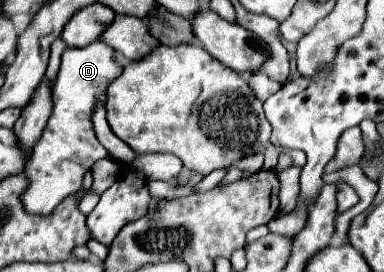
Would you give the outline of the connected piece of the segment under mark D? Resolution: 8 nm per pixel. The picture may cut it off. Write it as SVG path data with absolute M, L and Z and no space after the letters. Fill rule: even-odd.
M97 40L85 48L67 48L61 56L61 70L53 86L53 114L35 142L35 152L27 164L29 188L21 194L21 202L31 214L51 214L53 208L69 194L81 190L87 170L97 160L109 158L93 130L93 112L97 102L107 100L107 86L121 74L123 66L115 60L113 48Z

